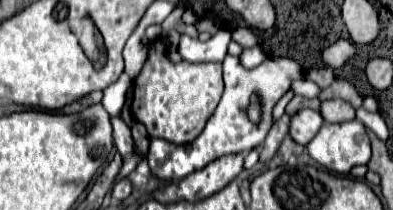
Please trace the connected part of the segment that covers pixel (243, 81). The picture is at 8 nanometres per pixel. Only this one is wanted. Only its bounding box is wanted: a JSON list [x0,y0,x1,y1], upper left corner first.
[147,55,303,183]

